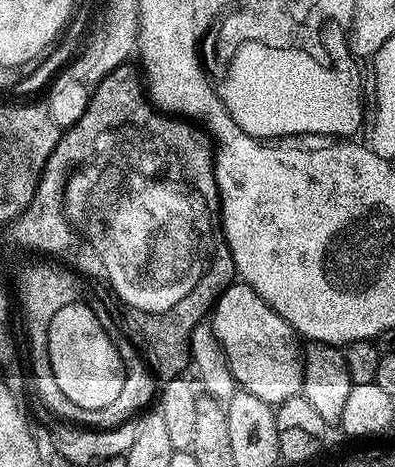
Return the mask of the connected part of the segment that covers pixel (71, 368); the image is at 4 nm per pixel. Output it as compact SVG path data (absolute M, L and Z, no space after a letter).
M75 302L57 311L44 336L44 347L48 350L48 358L52 362L52 374L56 374L56 386L60 386L60 394L64 394L64 398L76 402L78 406L84 406L85 409L100 409L116 402L124 388L126 367L89 303Z

